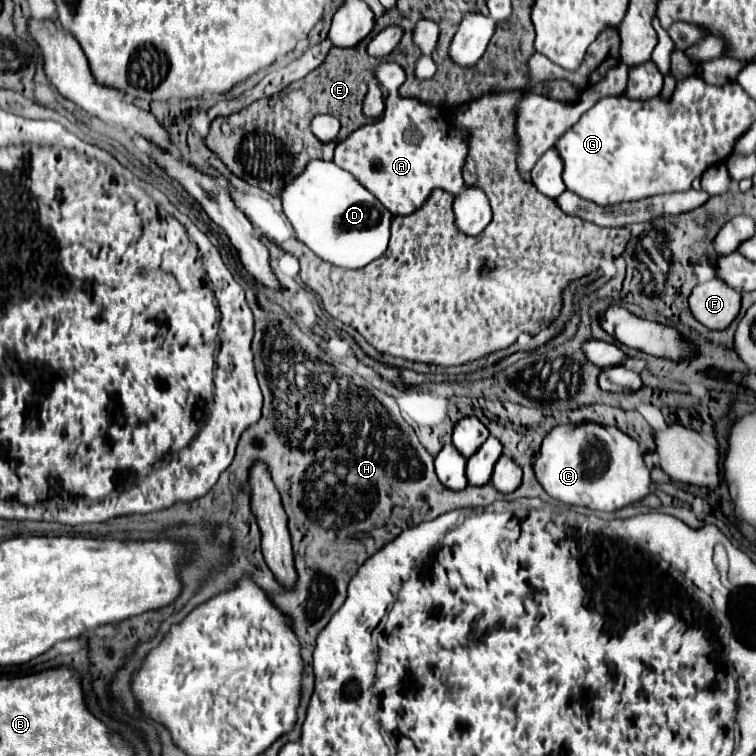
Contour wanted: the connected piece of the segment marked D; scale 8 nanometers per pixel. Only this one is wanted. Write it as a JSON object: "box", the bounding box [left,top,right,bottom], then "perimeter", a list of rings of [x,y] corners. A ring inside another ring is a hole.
{"box":[281,160,393,268],"perimeter":[[[311,160],[305,170],[281,190],[281,202],[297,238],[319,258],[335,266],[363,268],[387,250],[393,214],[387,212],[351,172],[345,172],[335,162]]]}

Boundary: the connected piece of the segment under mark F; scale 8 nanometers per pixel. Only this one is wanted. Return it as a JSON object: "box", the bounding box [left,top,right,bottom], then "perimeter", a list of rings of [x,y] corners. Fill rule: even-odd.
{"box":[689,276,741,330],"perimeter":[[[719,276],[709,282],[697,284],[689,296],[689,308],[703,326],[725,330],[739,314],[741,294],[729,284],[723,284]]]}

